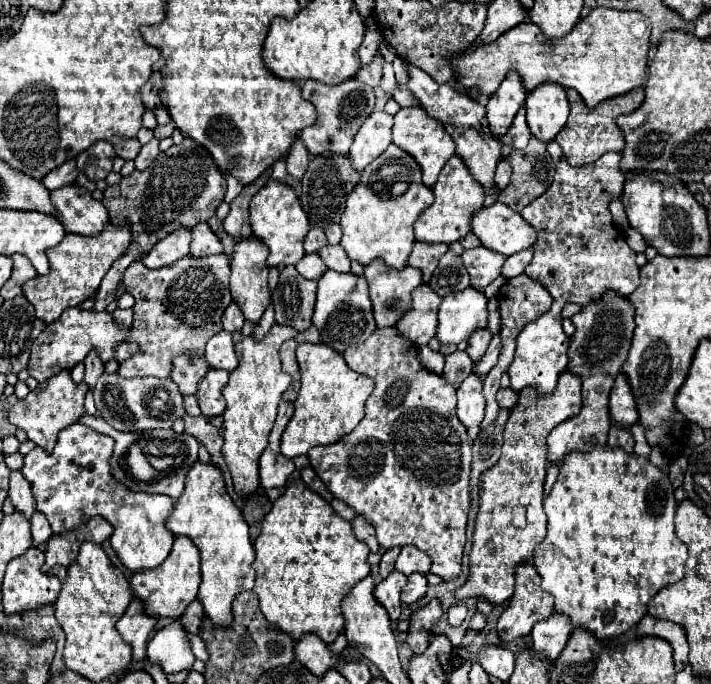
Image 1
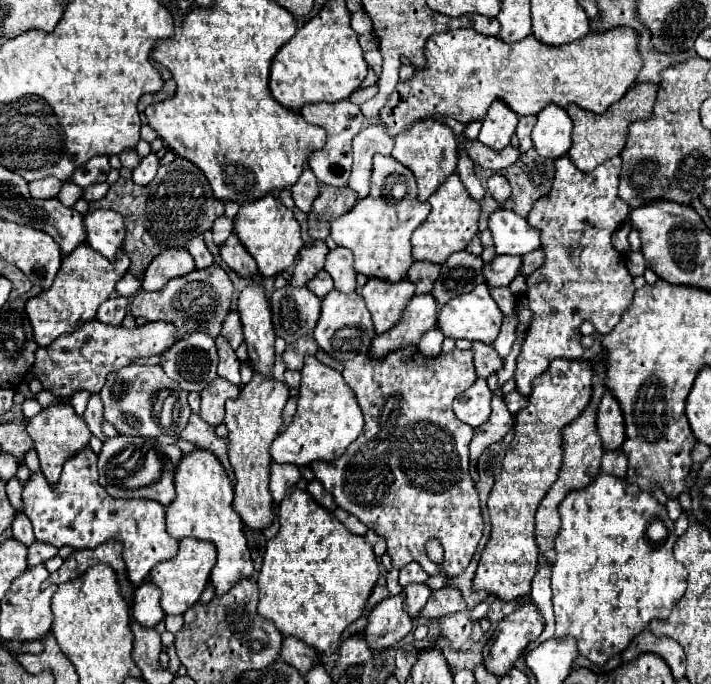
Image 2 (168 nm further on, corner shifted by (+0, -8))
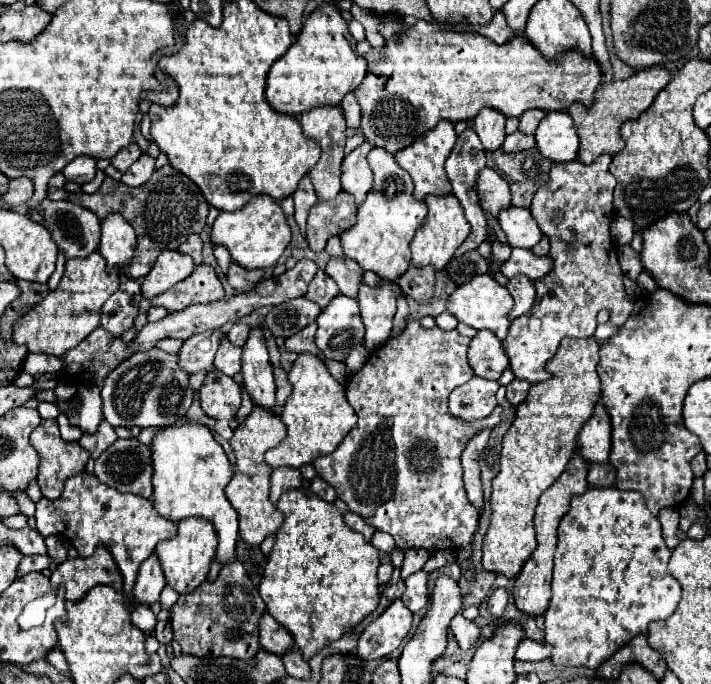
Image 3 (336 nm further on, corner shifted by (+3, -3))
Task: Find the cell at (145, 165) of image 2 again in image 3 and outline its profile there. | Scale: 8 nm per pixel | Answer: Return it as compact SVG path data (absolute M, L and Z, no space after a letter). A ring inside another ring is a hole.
M142 153L138 161L130 165L130 169L122 175L122 183L128 187L140 187L150 179L152 173L154 173L154 159Z

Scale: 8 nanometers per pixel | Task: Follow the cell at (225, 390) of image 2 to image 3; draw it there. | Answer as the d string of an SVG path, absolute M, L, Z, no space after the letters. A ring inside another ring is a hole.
M212 369L200 387L200 403L204 413L214 419L230 421L240 409L240 391L240 385L232 377Z

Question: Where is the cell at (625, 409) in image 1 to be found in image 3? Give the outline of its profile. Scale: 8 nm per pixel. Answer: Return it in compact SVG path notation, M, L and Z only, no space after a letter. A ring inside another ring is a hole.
M596 405L594 415L584 423L578 435L578 453L588 463L604 463L610 455L610 417L604 405Z

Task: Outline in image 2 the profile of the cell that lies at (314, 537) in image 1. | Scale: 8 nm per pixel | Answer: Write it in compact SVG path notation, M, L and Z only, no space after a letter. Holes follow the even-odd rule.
M291 486L279 504L279 532L267 542L263 566L257 576L259 614L271 620L283 636L293 636L321 654L333 654L343 630L361 616L377 578L379 562L365 538L351 534L333 512L319 506L309 492Z

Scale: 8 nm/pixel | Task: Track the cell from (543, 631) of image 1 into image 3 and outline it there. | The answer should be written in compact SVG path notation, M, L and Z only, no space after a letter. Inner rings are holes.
M522 639L516 649L518 661L542 661L548 659L552 653L552 647L546 643L536 643L532 639Z

